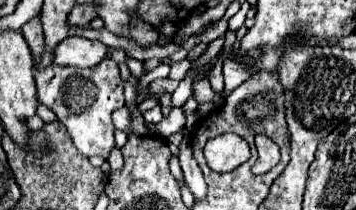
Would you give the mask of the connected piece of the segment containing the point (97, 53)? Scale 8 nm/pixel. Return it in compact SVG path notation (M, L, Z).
M80 36L66 38L54 52L54 64L92 68L108 58L110 48L100 40L88 40Z

